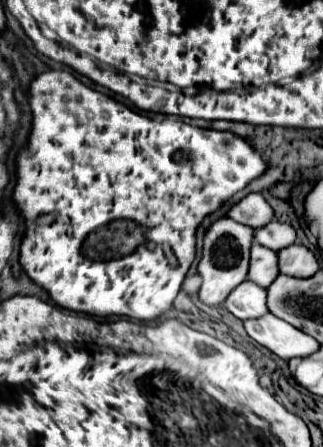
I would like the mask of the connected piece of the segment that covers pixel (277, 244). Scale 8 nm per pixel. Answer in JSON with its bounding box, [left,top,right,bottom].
[254,221,296,251]

